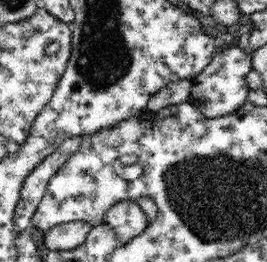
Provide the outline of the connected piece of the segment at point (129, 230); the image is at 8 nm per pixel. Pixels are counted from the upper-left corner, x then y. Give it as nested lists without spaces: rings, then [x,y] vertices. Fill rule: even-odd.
[[[133,200],[113,204],[104,216],[104,223],[113,227],[121,245],[141,235],[150,222],[140,204]]]

